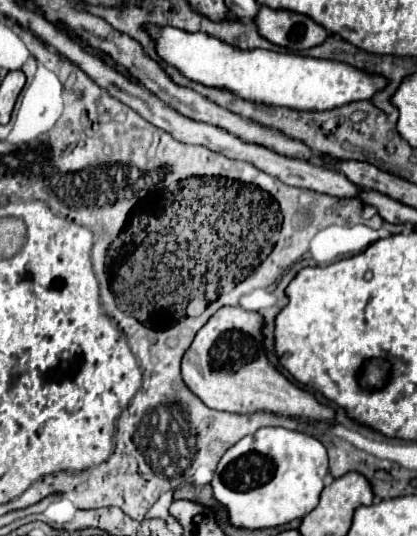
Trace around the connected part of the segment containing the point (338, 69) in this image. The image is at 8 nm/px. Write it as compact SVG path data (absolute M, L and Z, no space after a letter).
M145 23L143 29L153 39L157 55L181 75L205 87L231 91L251 103L287 107L295 111L327 111L359 99L371 99L375 91L385 87L383 77L367 75L347 63L267 49L239 49L207 33L189 33L169 25L161 27Z

